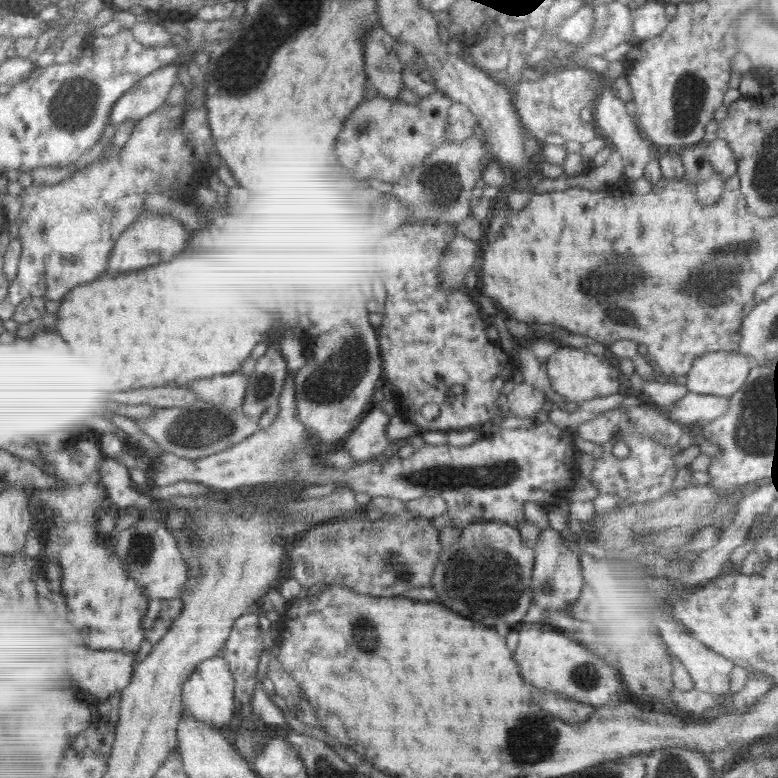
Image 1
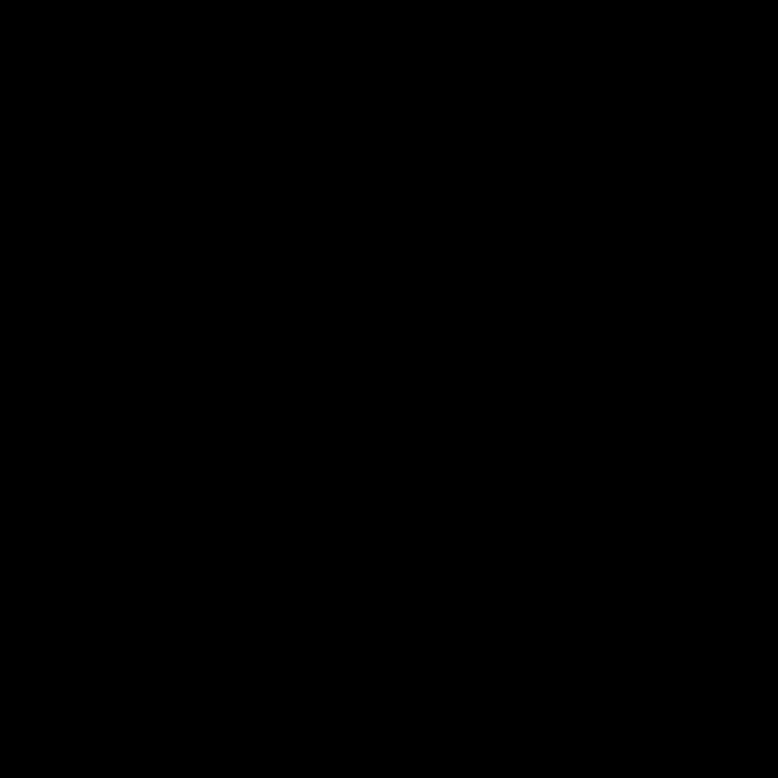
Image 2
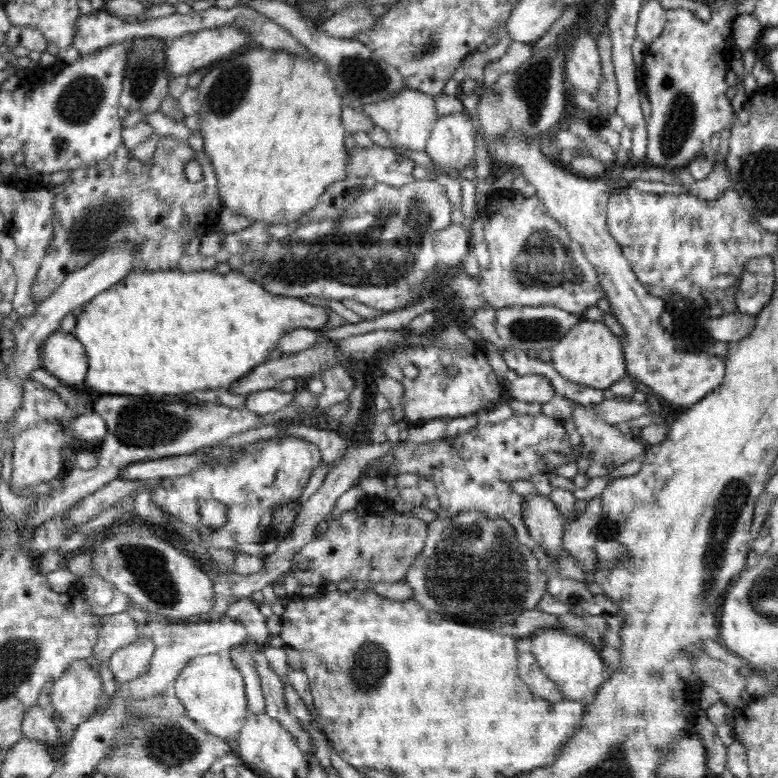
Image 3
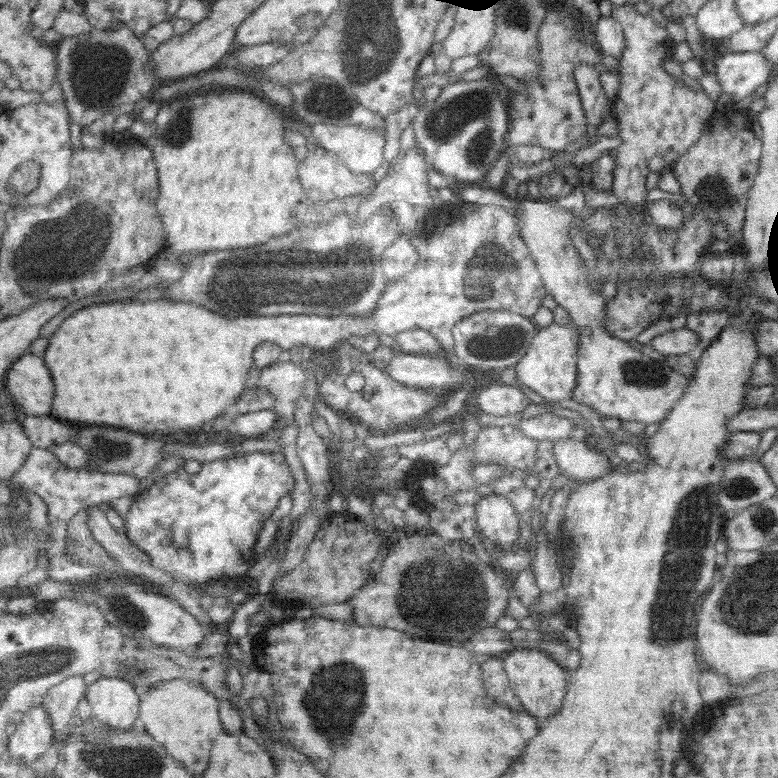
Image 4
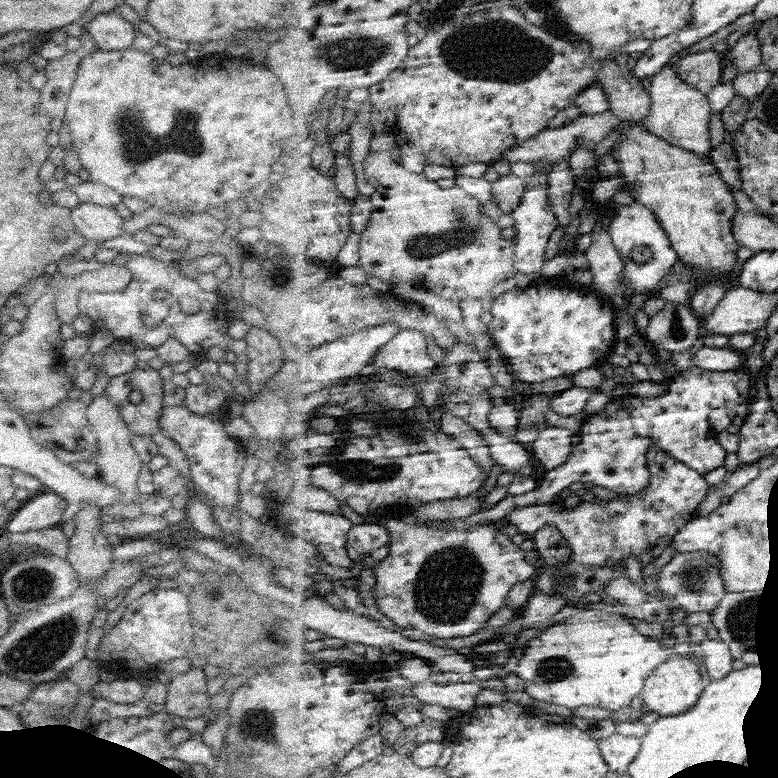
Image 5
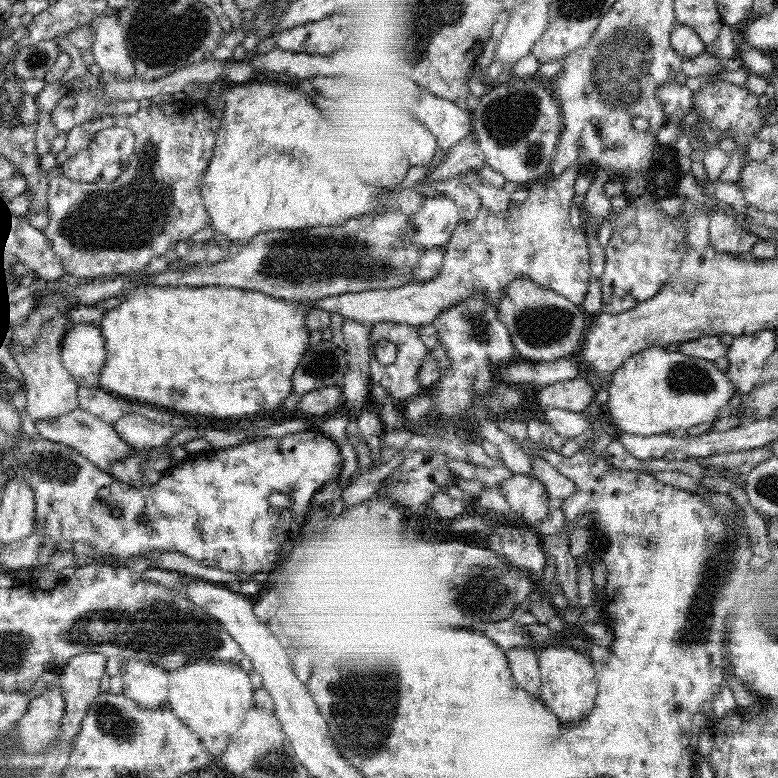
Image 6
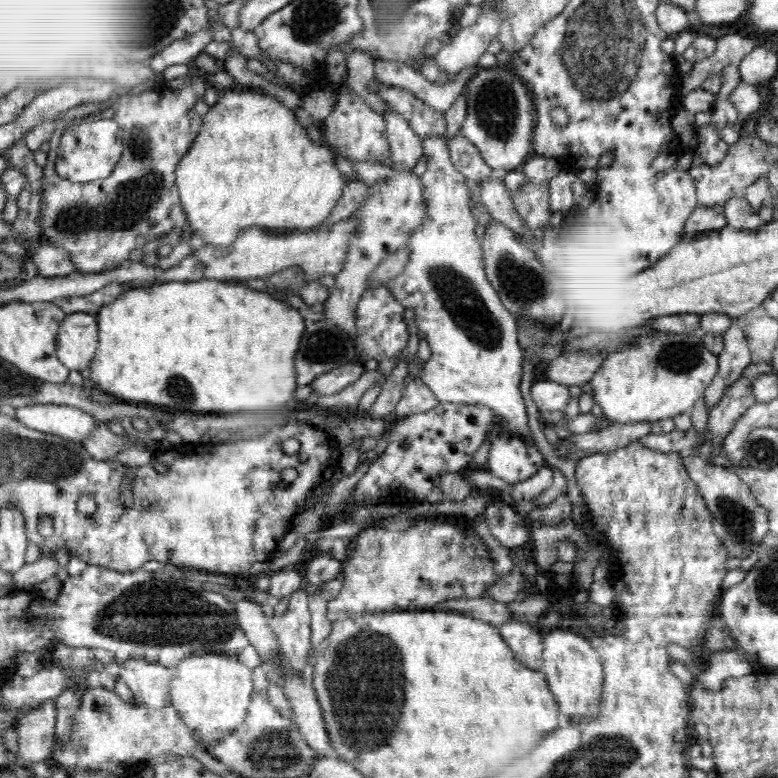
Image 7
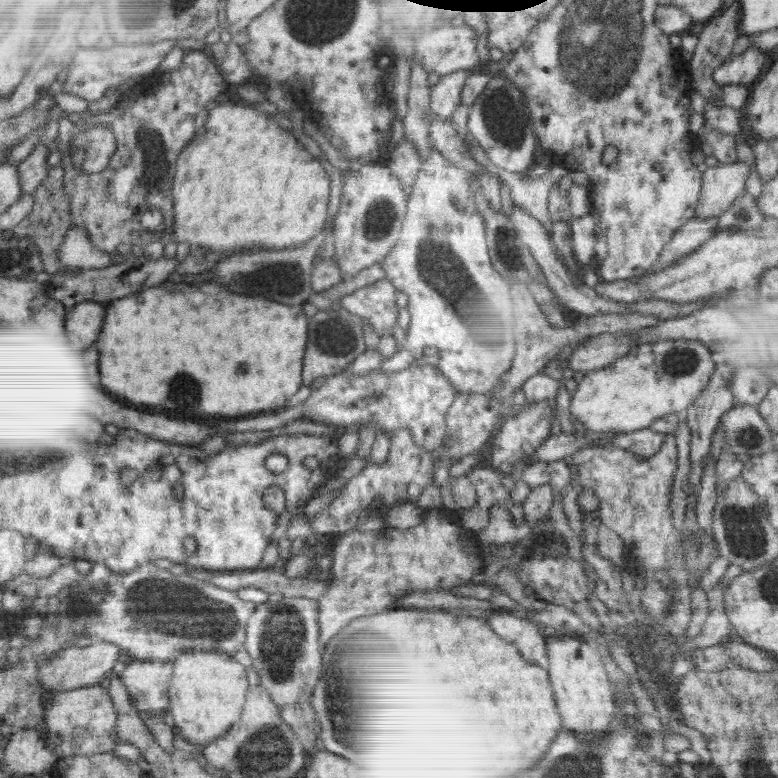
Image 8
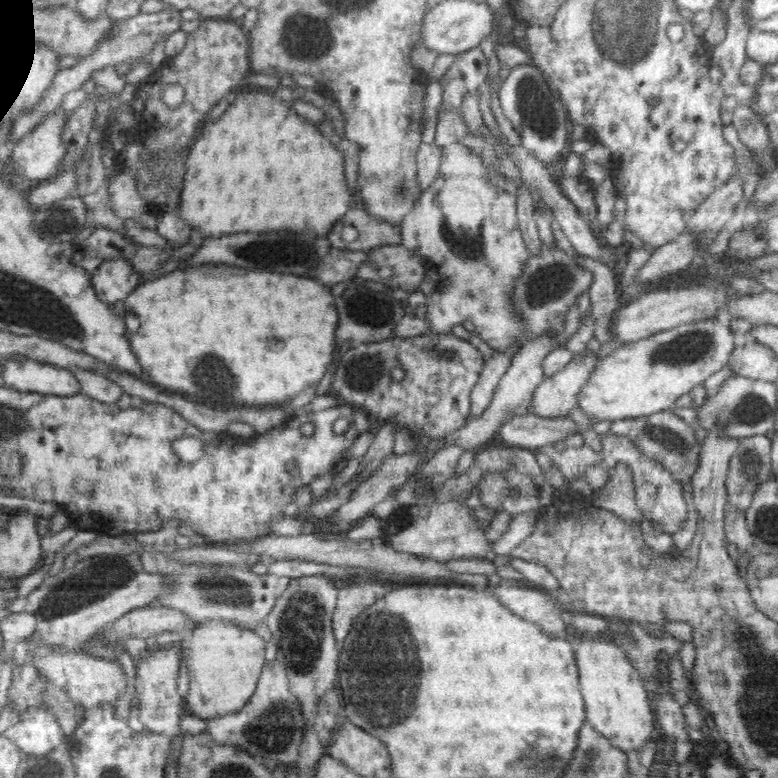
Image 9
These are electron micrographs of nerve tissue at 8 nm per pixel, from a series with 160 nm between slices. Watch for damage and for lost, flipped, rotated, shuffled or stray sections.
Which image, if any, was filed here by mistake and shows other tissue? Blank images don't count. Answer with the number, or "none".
5

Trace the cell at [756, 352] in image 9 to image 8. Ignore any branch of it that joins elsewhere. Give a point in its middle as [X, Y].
[750, 385]

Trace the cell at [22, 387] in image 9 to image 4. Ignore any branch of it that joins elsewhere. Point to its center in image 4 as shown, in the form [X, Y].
[67, 491]

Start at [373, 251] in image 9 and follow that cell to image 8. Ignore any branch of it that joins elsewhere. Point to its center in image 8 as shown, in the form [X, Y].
[376, 303]

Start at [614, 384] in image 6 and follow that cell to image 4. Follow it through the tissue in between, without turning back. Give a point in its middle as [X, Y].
[618, 382]

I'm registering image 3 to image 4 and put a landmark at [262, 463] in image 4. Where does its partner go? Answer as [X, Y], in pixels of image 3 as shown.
[299, 438]

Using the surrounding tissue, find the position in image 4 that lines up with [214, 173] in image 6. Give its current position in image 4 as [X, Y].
[155, 194]

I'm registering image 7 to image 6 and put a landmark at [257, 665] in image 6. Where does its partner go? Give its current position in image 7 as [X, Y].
[258, 658]

